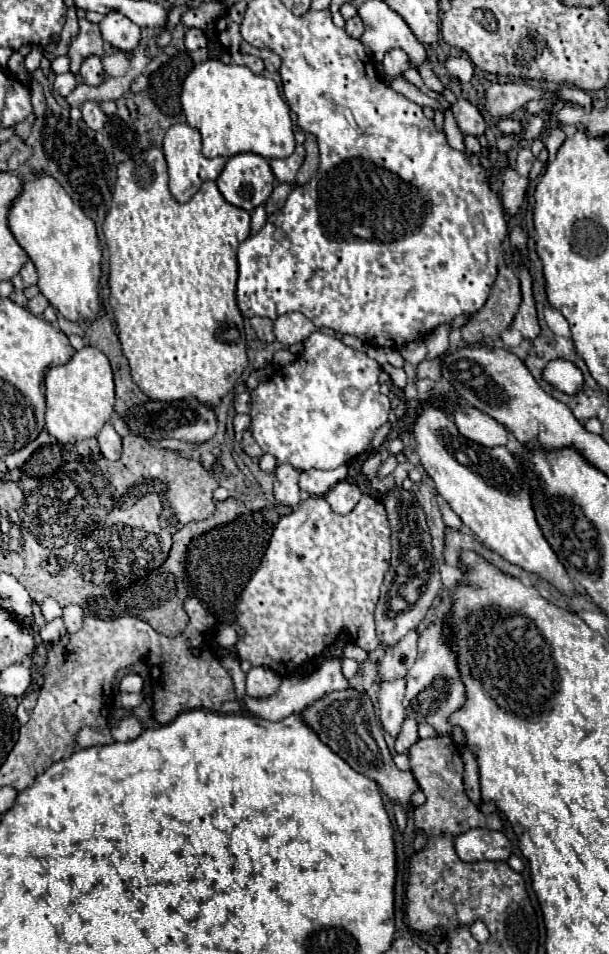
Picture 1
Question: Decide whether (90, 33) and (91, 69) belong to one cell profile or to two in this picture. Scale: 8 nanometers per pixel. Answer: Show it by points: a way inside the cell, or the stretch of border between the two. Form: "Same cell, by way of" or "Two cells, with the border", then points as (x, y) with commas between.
Two cells, with the border (78, 76), (79, 69), (81, 68), (83, 61), (87, 57), (90, 57), (91, 55), (102, 56)

